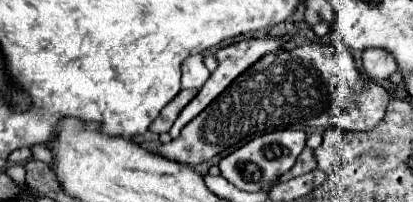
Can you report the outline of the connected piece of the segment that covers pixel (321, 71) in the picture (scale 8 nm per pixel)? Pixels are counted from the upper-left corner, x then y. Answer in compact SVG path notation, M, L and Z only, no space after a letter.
M303 44L295 50L279 50L263 56L197 114L197 118L181 130L177 140L159 146L155 154L195 166L223 150L237 150L255 136L279 128L339 126L351 132L369 132L383 120L387 104L389 92L379 84L363 80L347 50L337 52L329 44Z

